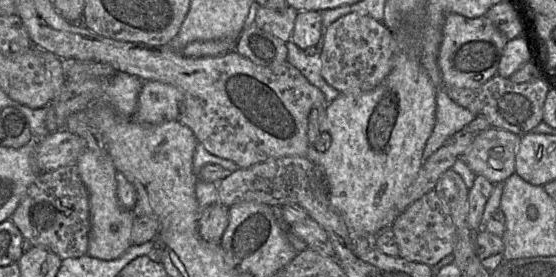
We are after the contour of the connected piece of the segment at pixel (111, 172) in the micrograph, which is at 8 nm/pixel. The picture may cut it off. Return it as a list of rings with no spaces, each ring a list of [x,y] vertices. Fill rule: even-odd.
[[[85,150],[77,161],[80,177],[89,194],[90,224],[87,254],[101,260],[121,257],[133,245],[131,230],[135,220],[132,210],[123,208],[117,198],[117,170],[107,150]]]

